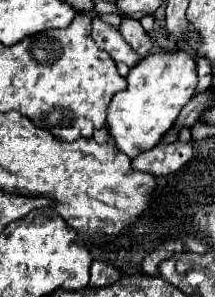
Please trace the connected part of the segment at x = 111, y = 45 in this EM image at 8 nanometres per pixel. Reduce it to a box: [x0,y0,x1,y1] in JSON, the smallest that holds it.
[91,17,141,67]

